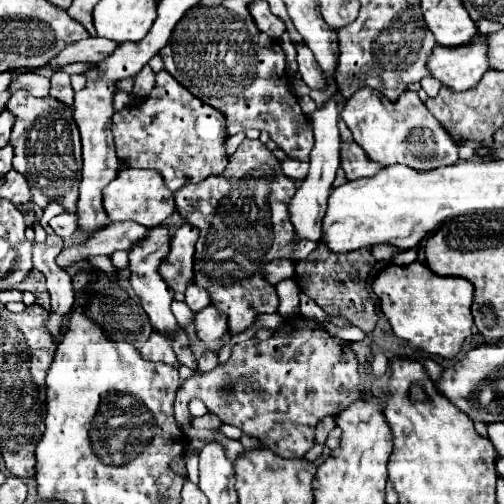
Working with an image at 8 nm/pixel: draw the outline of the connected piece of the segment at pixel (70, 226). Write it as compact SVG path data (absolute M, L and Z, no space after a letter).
M60 214L60 216L54 216L50 220L50 228L58 234L58 236L64 236L64 234L74 234L76 230L76 216L74 214Z

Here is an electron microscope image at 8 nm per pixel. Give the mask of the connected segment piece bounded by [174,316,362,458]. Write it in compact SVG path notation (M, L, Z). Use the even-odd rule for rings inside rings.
M302 316L292 320L296 320L296 324L286 324L268 340L252 338L234 346L232 356L224 366L204 374L194 372L182 382L180 394L176 394L174 400L174 416L184 434L188 434L188 402L192 398L200 398L208 410L222 418L222 422L234 424L242 432L256 436L262 446L270 448L278 456L306 456L306 452L316 444L316 424L328 414L340 414L354 398L362 396L360 372L358 356L352 348L348 348L348 342L330 336L314 320ZM230 382L234 392L258 390L276 396L276 400L226 400L220 396L220 390L224 390Z

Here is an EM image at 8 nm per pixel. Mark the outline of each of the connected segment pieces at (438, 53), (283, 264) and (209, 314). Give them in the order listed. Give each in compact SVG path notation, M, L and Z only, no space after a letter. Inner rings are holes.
M478 32L472 44L460 48L436 44L428 58L428 68L434 78L456 92L472 88L488 70L488 34Z
M280 258L280 260L272 260L266 264L264 268L264 276L268 282L272 284L278 284L280 280L286 280L286 278L294 278L296 270L294 270L294 262L292 260L286 260L286 258Z
M208 306L200 312L196 312L194 328L202 342L216 342L228 334L226 318L222 314L218 314L218 310L214 306Z

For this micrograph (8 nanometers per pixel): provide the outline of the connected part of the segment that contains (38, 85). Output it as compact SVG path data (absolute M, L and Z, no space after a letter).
M20 74L16 80L10 82L12 92L18 88L26 88L30 94L38 98L46 98L50 94L50 80L38 74Z

